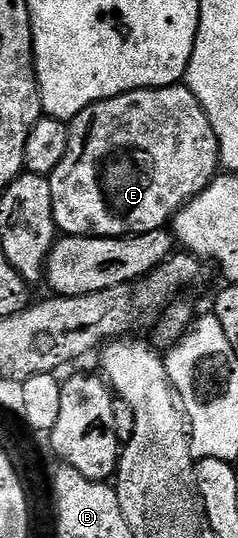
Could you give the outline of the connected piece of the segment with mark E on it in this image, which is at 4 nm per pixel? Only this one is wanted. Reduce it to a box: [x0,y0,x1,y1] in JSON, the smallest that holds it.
[48,85,220,238]

